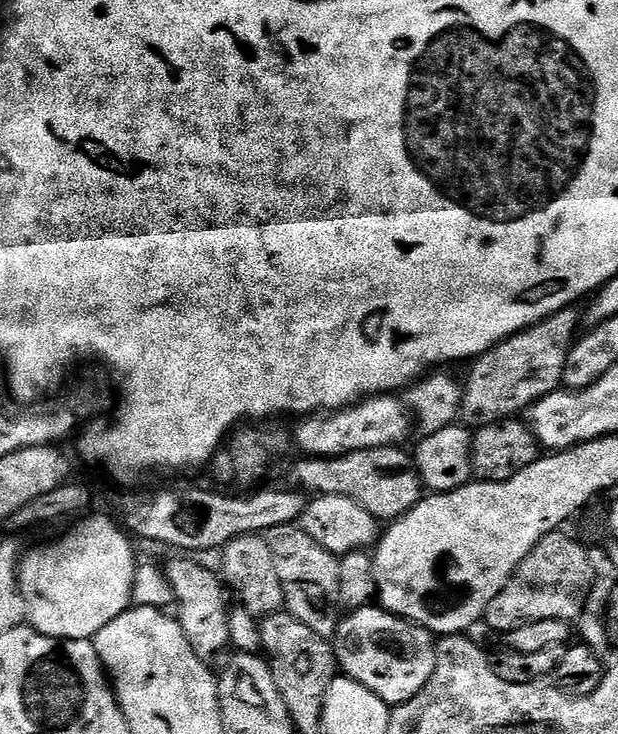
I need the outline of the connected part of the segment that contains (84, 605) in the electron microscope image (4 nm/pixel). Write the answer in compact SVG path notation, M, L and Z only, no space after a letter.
M88 514L77 519L73 523L76 525L65 536L23 553L18 565L18 579L24 605L28 608L26 620L44 636L53 636L59 640L92 640L98 630L102 630L102 626L114 622L114 618L127 612L133 603L132 587L138 567L136 552L131 544L133 541L111 515L96 515Z

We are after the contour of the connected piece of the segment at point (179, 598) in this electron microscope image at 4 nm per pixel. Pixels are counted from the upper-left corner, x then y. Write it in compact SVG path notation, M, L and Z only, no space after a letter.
M176 558L166 564L168 581L174 597L175 619L179 620L186 638L192 649L205 662L212 662L219 652L229 651L230 626L228 613L230 611L229 593L219 575L216 576L204 564L199 564L196 558Z

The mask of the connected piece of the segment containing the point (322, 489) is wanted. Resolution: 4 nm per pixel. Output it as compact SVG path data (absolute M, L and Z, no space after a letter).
M382 446L370 450L354 450L345 456L329 456L327 458L300 458L288 472L288 480L293 489L303 490L316 496L341 496L350 498L350 502L358 502L362 510L368 511L378 522L399 520L412 509L419 500L424 499L426 489L416 473L414 460L411 455L404 453L400 446Z

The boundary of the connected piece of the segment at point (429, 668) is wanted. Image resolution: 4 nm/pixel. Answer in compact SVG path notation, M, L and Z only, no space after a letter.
M379 606L349 611L339 621L334 647L339 671L378 694L378 698L390 706L414 698L414 694L430 682L430 674L434 674L436 640L433 633Z

